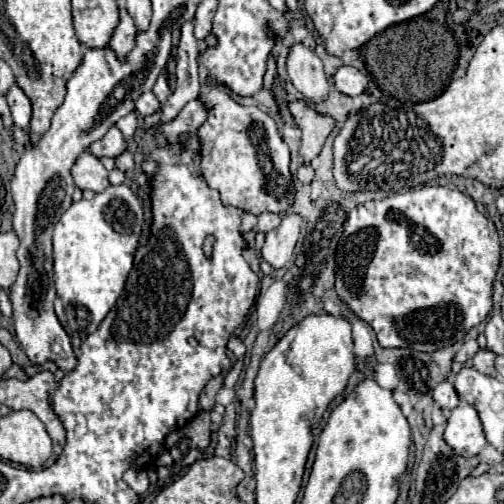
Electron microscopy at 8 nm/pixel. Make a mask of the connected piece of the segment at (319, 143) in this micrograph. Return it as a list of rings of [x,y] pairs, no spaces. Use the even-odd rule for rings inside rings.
[[[291,102],[289,104],[289,110],[293,114],[293,120],[295,124],[299,126],[301,130],[301,158],[303,158],[303,164],[309,164],[323,148],[329,132],[333,130],[335,122],[329,118],[329,116],[323,116],[323,114],[317,114],[311,106],[307,106],[305,102]]]

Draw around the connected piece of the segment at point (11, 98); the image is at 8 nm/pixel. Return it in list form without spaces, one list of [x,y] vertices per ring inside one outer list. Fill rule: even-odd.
[[[13,84],[13,88],[7,92],[7,104],[9,104],[9,110],[11,110],[11,116],[13,116],[13,122],[27,130],[29,128],[29,120],[31,120],[31,102],[29,98],[25,96],[25,92]]]

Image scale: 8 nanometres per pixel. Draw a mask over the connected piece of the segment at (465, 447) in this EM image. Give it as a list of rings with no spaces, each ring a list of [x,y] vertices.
[[[463,402],[451,412],[443,438],[453,448],[455,454],[465,458],[477,456],[487,444],[477,410]]]

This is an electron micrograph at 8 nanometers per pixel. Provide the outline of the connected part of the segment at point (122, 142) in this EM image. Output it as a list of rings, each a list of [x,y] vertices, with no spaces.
[[[117,126],[109,128],[109,132],[97,140],[97,144],[93,144],[89,148],[89,152],[97,158],[103,158],[103,156],[109,156],[109,158],[117,158],[123,150],[127,150],[127,140],[123,138],[121,130]]]

